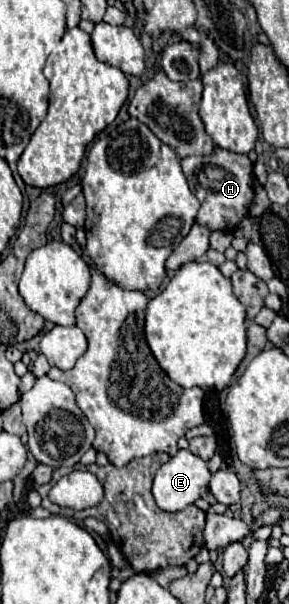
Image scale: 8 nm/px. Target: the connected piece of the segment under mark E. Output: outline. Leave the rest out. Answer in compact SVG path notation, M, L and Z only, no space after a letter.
M180 449L158 469L152 495L162 511L176 513L196 503L208 491L208 481L210 471L206 461L192 455L188 449Z

